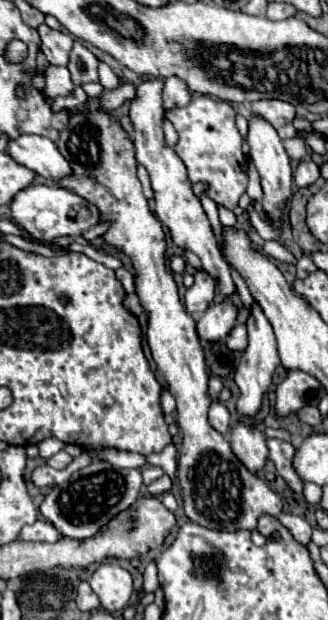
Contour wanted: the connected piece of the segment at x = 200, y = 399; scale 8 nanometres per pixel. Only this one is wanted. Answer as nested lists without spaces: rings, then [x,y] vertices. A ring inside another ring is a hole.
[[[87,98],[85,104],[79,106],[79,110],[73,112],[67,130],[61,132],[61,138],[57,140],[57,148],[61,154],[69,160],[73,168],[73,176],[65,178],[59,182],[59,186],[69,188],[71,192],[77,192],[81,198],[97,204],[101,208],[101,218],[113,220],[113,226],[105,232],[105,242],[121,248],[135,266],[135,288],[141,304],[147,308],[149,314],[149,328],[147,328],[147,342],[153,354],[153,360],[157,368],[163,372],[165,380],[169,382],[169,392],[177,400],[177,422],[183,434],[183,444],[177,460],[177,476],[179,484],[183,488],[183,502],[185,502],[185,514],[189,516],[191,522],[201,524],[211,530],[225,530],[225,532],[235,532],[235,530],[249,530],[253,532],[257,528],[257,520],[263,514],[277,516],[281,514],[283,502],[281,498],[267,486],[265,480],[261,480],[255,472],[247,470],[237,456],[231,452],[229,442],[219,434],[209,422],[207,422],[207,410],[211,406],[211,396],[207,392],[207,364],[205,364],[205,354],[201,340],[197,336],[195,320],[185,312],[185,306],[181,304],[177,296],[177,286],[171,276],[171,270],[165,264],[165,234],[159,224],[159,220],[151,214],[147,198],[143,196],[141,182],[137,178],[137,162],[135,162],[135,148],[129,138],[129,134],[123,130],[119,118],[113,112],[107,112],[101,108],[101,98]]]

